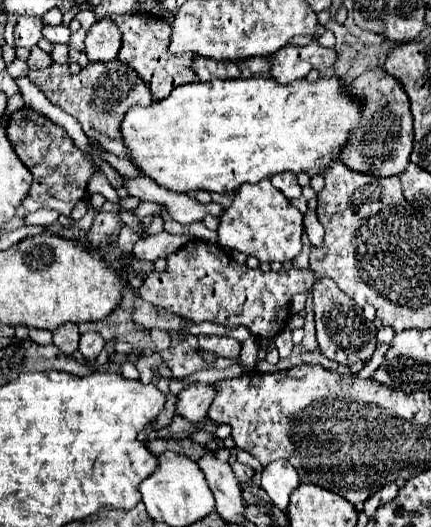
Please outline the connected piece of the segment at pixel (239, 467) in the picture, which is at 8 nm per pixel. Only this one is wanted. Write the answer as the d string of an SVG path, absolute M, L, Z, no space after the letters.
M238 461L232 465L232 469L234 469L234 475L236 475L242 483L250 481L250 479L254 477L254 473L256 473L252 467L248 467L248 465L244 465L244 463L238 463Z

